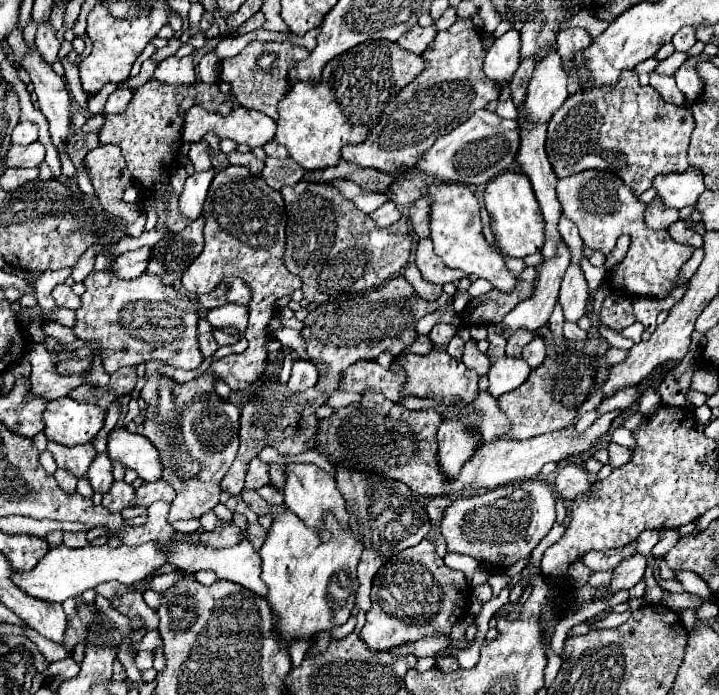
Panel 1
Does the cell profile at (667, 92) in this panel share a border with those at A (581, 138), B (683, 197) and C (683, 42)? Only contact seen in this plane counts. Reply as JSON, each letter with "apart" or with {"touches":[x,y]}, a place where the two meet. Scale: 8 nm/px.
{"A":{"touches":[663,98]},"B":"apart","C":"apart"}

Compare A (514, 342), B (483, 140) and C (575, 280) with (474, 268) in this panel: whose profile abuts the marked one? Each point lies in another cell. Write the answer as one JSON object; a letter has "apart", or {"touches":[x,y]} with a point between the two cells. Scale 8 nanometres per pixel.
{"A":"apart","B":{"touches":[453,182]},"C":"apart"}

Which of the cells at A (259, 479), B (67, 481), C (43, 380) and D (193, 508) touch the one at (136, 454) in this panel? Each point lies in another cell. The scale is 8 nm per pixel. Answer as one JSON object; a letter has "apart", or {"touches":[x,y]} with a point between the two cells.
{"A":"apart","B":"apart","C":"apart","D":{"touches":[157,451]}}

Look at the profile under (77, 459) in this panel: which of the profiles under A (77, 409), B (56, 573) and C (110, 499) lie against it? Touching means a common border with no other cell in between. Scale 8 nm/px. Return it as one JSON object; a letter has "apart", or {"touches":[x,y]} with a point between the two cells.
{"A":{"touches":[68,445]},"B":"apart","C":"apart"}

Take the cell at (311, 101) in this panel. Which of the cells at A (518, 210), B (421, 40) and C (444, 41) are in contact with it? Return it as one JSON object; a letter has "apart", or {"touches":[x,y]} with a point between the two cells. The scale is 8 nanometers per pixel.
{"A":"apart","B":{"touches":[406,49]},"C":{"touches":[385,106]}}

